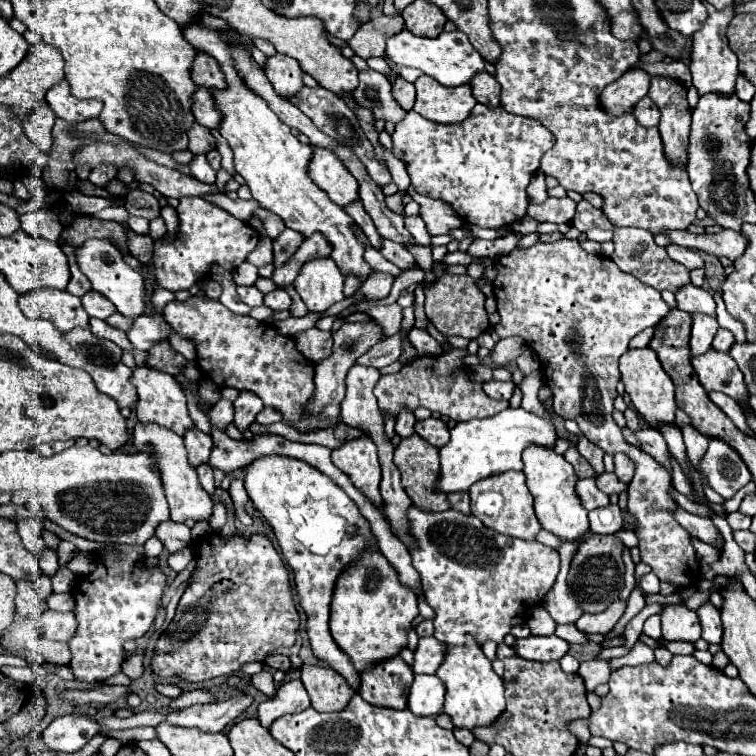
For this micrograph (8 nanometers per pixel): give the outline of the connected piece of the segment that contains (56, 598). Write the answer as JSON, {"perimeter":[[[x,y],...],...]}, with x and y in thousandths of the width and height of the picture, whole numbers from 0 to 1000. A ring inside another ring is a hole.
{"perimeter":[[[67,784],[62,790],[62,803],[75,808],[97,808],[97,790],[94,784]]]}

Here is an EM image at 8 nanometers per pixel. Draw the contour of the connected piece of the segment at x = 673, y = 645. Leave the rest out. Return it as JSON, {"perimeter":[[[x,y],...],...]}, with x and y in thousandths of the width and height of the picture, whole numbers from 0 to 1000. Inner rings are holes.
{"perimeter":[[[880,848],[880,856],[890,866],[917,866],[919,864],[919,853],[909,851],[909,848]]]}

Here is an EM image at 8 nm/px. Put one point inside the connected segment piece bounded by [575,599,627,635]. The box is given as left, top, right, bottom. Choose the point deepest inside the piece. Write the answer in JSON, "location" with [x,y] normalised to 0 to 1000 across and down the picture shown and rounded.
{"location":[796,824]}

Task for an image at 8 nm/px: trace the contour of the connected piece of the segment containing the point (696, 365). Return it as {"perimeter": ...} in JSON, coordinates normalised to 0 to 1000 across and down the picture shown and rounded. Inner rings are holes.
{"perimeter":[[[938,462],[930,470],[914,472],[914,483],[935,517],[954,517],[970,525],[975,533],[991,530],[991,517],[983,507],[983,496],[964,467]]]}

